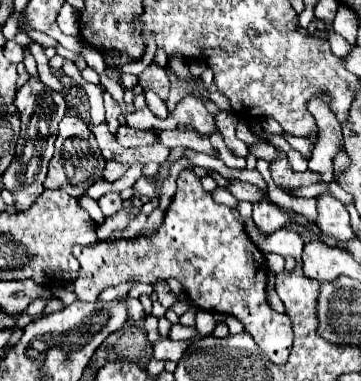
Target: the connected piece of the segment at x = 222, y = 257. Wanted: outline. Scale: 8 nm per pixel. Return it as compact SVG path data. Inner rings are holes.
M184 170L178 176L178 190L176 196L166 212L166 218L160 226L160 230L154 236L134 238L134 240L118 240L118 242L98 242L94 246L74 246L74 256L80 262L80 276L74 284L74 292L78 300L94 302L100 292L106 286L118 286L124 282L144 282L144 284L156 284L158 280L176 278L186 296L192 300L192 304L198 310L206 312L220 312L238 318L244 324L244 330L254 338L254 342L262 348L264 354L274 364L286 364L292 348L292 320L288 314L276 314L268 302L266 302L266 260L264 254L252 244L250 236L244 230L244 220L240 218L238 210L228 208L224 204L216 204L212 194L206 192L200 184L200 176L196 176L192 170Z

